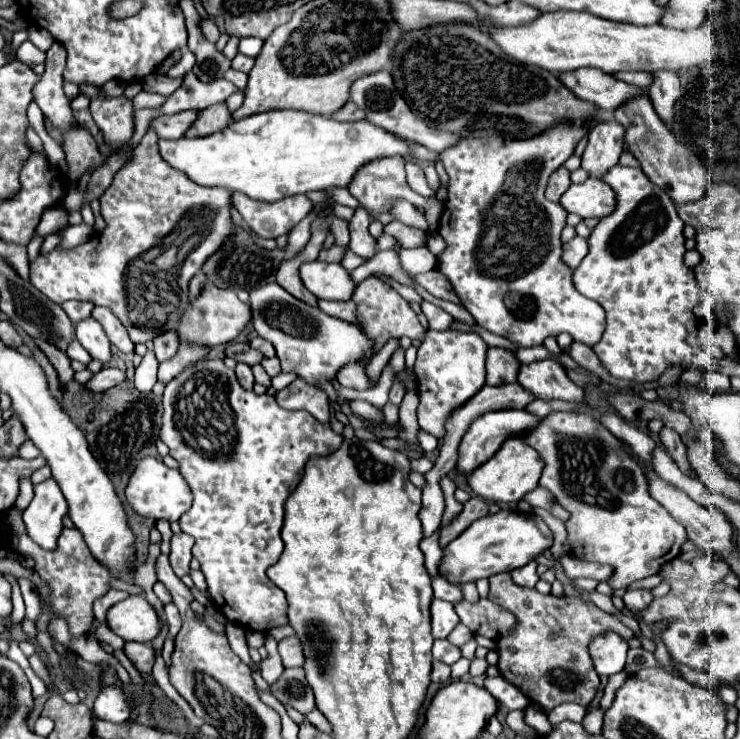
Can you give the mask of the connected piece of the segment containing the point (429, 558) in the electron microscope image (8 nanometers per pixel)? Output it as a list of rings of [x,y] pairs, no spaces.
[[[435,533],[435,535],[431,535],[431,537],[427,537],[427,539],[421,541],[421,551],[425,553],[425,567],[427,567],[427,571],[429,571],[431,577],[439,575],[439,563],[441,563],[441,557],[443,557],[441,547],[437,543],[437,539],[439,539],[437,535],[439,533]]]

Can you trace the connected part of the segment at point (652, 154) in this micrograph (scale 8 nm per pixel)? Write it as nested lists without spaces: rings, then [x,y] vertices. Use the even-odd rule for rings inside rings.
[[[641,93],[641,97],[633,97],[625,101],[625,105],[617,107],[613,111],[613,117],[617,123],[625,127],[625,143],[629,151],[635,155],[635,159],[641,163],[641,169],[645,175],[677,203],[689,203],[697,201],[707,193],[709,187],[709,171],[701,165],[701,161],[687,149],[685,145],[677,143],[673,133],[669,133],[667,125],[657,117],[647,93]]]

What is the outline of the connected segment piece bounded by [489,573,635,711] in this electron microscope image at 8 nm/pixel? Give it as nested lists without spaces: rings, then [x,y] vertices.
[[[497,573],[489,577],[489,583],[489,599],[509,609],[519,619],[515,631],[497,641],[497,667],[501,675],[517,689],[521,689],[525,697],[539,703],[545,711],[551,711],[553,707],[567,701],[589,705],[599,685],[599,677],[589,655],[591,639],[605,631],[615,631],[629,641],[635,637],[633,631],[617,617],[603,613],[601,609],[581,601],[579,597],[555,597],[551,593],[543,595],[537,589],[519,587],[511,581],[509,573]]]

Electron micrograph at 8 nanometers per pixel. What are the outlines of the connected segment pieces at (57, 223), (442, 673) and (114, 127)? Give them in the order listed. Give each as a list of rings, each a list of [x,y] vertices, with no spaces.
[[[53,206],[45,210],[42,214],[41,221],[39,221],[39,225],[37,225],[37,233],[39,233],[41,237],[45,237],[45,235],[49,235],[49,233],[53,233],[53,231],[65,227],[65,225],[68,225],[66,210]]]
[[[433,661],[431,679],[433,679],[435,683],[445,685],[445,683],[449,683],[449,677],[451,677],[451,667],[449,667],[449,665],[445,665],[445,663],[441,663],[441,661]]]
[[[79,85],[79,91],[91,99],[91,115],[113,149],[121,149],[133,135],[133,107],[127,97],[103,97],[101,87]]]

